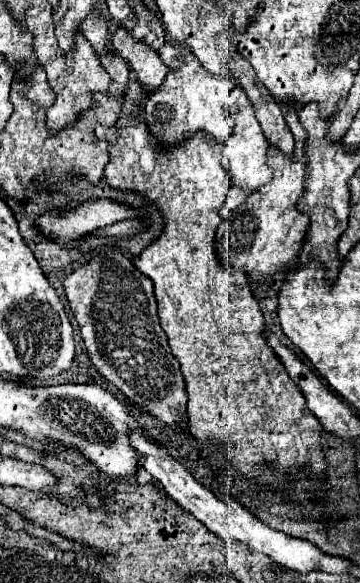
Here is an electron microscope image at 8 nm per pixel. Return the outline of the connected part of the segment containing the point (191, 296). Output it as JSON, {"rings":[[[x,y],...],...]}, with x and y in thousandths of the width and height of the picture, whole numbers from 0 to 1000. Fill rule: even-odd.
{"rings":[[[381,185],[375,192],[358,196],[364,206],[358,213],[347,216],[308,216],[308,220],[292,220],[292,216],[269,216],[269,233],[281,240],[297,240],[303,244],[303,281],[292,288],[292,305],[297,312],[314,319],[314,322],[336,322],[336,326],[381,326],[392,329],[408,343],[431,346],[453,370],[458,370],[458,395],[453,401],[397,429],[397,436],[375,446],[375,456],[408,473],[425,480],[431,487],[431,508],[436,508],[436,521],[442,521],[442,552],[453,559],[453,569],[464,573],[469,580],[469,593],[475,593],[475,604],[481,611],[492,614],[492,621],[503,624],[503,638],[508,638],[508,648],[514,648],[514,659],[519,659],[519,676],[525,676],[525,686],[519,686],[519,707],[525,707],[525,727],[531,727],[531,744],[564,758],[614,758],[614,755],[631,755],[642,762],[636,768],[636,779],[642,779],[642,792],[647,799],[669,810],[669,813],[692,813],[697,820],[708,823],[725,823],[747,834],[792,834],[792,827],[781,820],[797,820],[792,810],[814,810],[825,803],[842,803],[853,799],[858,806],[869,806],[875,813],[897,813],[908,796],[903,796],[903,782],[897,782],[897,768],[892,768],[892,741],[897,741],[897,731],[892,724],[853,703],[847,696],[847,683],[836,676],[836,669],[825,666],[825,659],[803,648],[803,642],[792,638],[781,617],[758,607],[758,600],[736,590],[736,580],[731,580],[731,566],[736,566],[736,552],[731,552],[731,539],[719,532],[719,521],[708,515],[708,508],[697,504],[697,494],[692,494],[692,480],[681,473],[675,463],[647,463],[636,456],[614,456],[614,449],[603,449],[603,429],[592,422],[597,415],[597,398],[603,398],[603,388],[614,384],[614,353],[636,333],[636,274],[625,271],[625,261],[619,261],[619,250],[603,250],[603,244],[581,244],[581,237],[558,237],[558,230],[547,230],[547,237],[525,237],[525,244],[514,244],[514,250],[492,250],[492,257],[447,257],[447,250],[436,250],[436,244],[425,244],[419,230],[414,230],[414,216],[403,209],[403,192],[397,185]]]}

